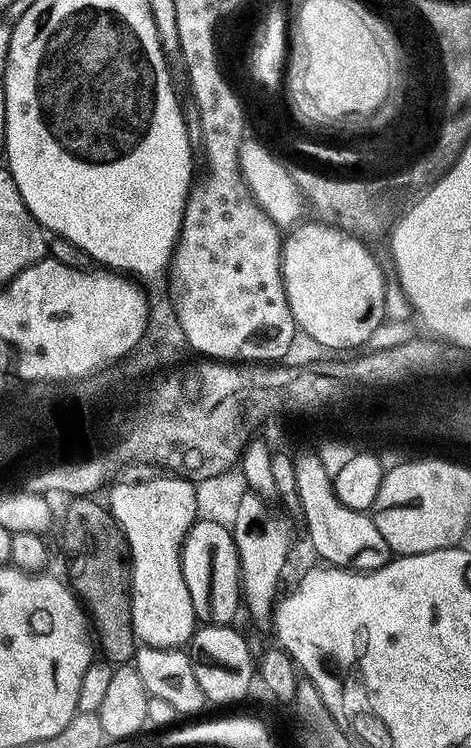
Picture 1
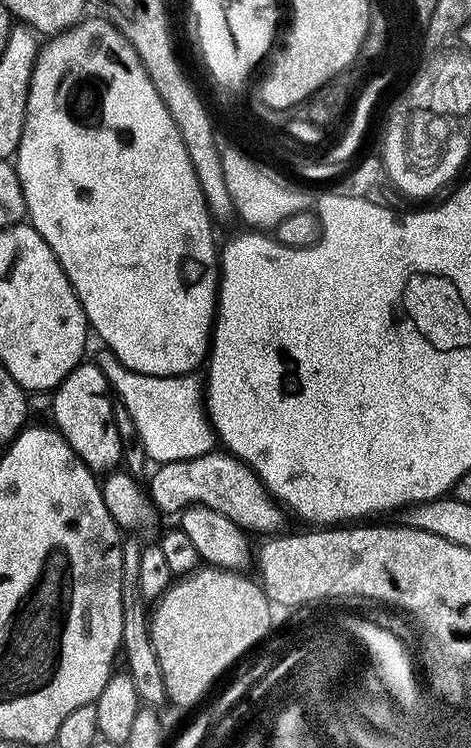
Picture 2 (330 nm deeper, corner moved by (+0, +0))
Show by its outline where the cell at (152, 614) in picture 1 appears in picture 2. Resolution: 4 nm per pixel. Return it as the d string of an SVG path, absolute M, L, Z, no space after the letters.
M82 362L51 393L51 423L80 456L80 460L93 473L107 474L117 467L124 456L124 444L120 441L120 432L112 423L116 416L112 413L112 400L108 397L108 376L96 364Z

